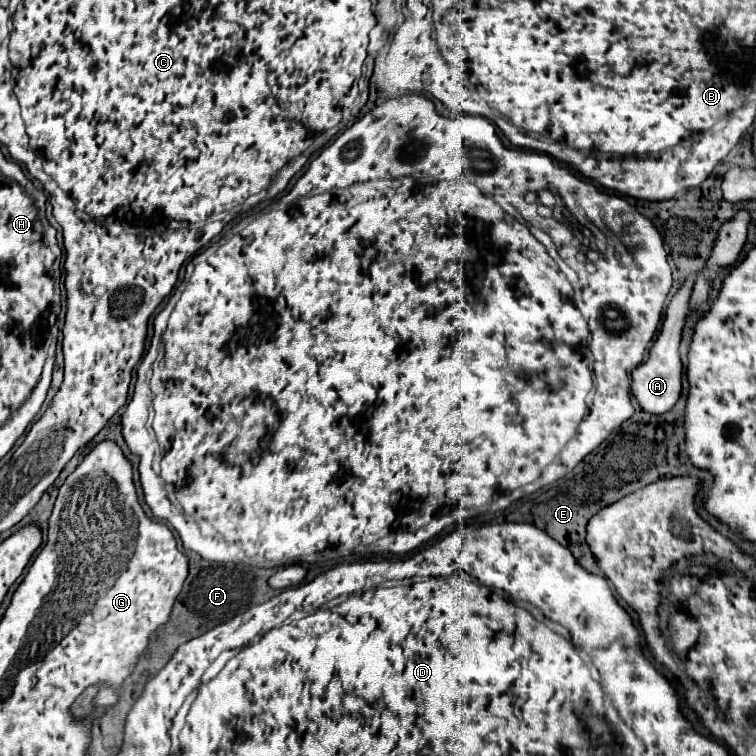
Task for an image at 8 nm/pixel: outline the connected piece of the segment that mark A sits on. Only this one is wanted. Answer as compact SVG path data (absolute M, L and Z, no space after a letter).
M690 274L684 284L676 290L674 298L668 304L666 310L666 320L664 326L658 334L658 338L654 340L650 352L648 352L648 360L644 364L640 364L634 372L632 372L632 394L638 400L638 404L654 416L660 416L664 412L668 412L680 398L680 390L682 390L682 362L680 362L680 354L678 354L678 344L682 338L682 328L688 316L688 302L692 296L692 288L694 288L694 280L696 276Z

